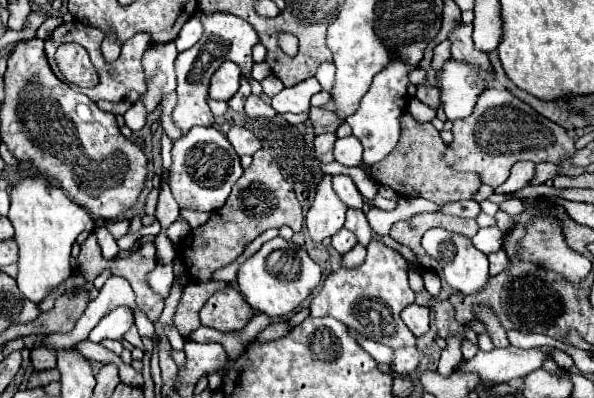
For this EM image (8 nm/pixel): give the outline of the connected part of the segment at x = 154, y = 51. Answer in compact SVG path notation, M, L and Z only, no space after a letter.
M168 42L168 46L148 46L144 54L144 72L148 78L144 104L148 112L152 112L158 106L162 94L176 90L176 72L174 72L176 56L178 50L174 42Z

